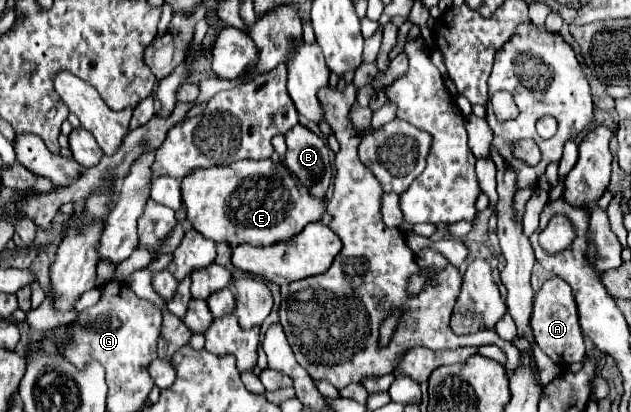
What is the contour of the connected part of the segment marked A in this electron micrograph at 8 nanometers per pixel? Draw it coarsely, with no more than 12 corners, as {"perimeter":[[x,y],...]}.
{"perimeter":[[553,276],[535,298],[537,346],[555,364],[583,360],[573,290]]}

